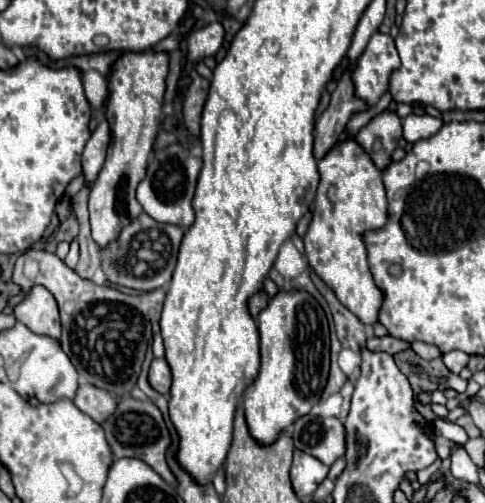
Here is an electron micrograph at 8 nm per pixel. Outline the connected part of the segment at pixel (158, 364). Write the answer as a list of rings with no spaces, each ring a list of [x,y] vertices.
[[[154,359],[154,361],[152,361],[150,373],[148,373],[148,381],[150,381],[150,385],[152,385],[158,393],[168,395],[172,377],[170,377],[170,367],[168,367],[166,359]]]

